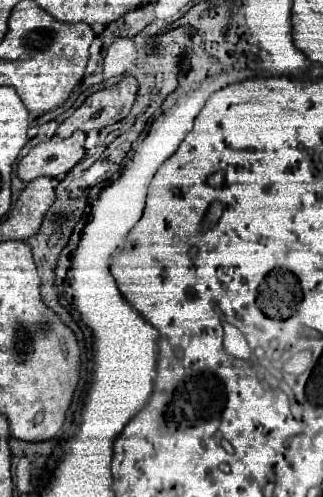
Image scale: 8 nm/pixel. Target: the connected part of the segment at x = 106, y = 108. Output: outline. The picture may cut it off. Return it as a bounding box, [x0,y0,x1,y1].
[57,77,137,139]

